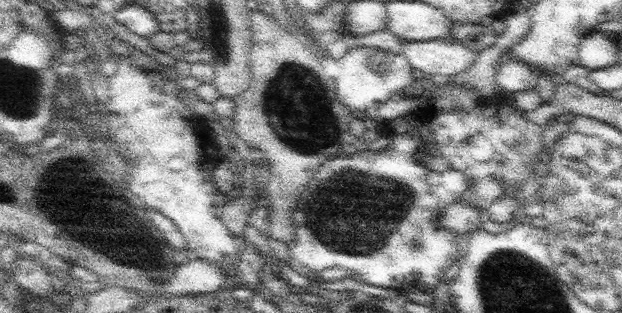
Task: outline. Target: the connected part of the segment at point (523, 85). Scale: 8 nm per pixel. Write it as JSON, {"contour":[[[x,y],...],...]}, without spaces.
{"contour":[[[509,58],[505,63],[500,63],[497,85],[501,88],[501,93],[506,91],[509,95],[533,90],[537,87],[537,73],[529,65]]]}

